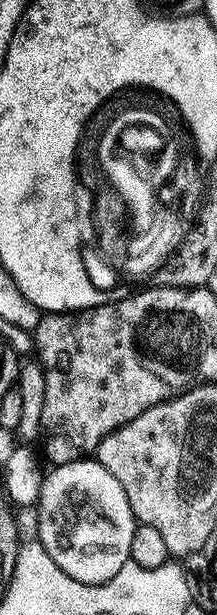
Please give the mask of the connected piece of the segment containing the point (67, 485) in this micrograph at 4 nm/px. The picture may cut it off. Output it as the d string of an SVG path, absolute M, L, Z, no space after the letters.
M84 458L68 464L52 467L42 477L42 488L39 492L37 509L39 508L39 533L37 539L45 546L49 558L65 570L77 582L82 584L106 584L119 573L121 566L131 559L131 543L137 527L133 510L129 506L129 498L125 498L125 490L121 490L121 482L99 464L98 459Z

